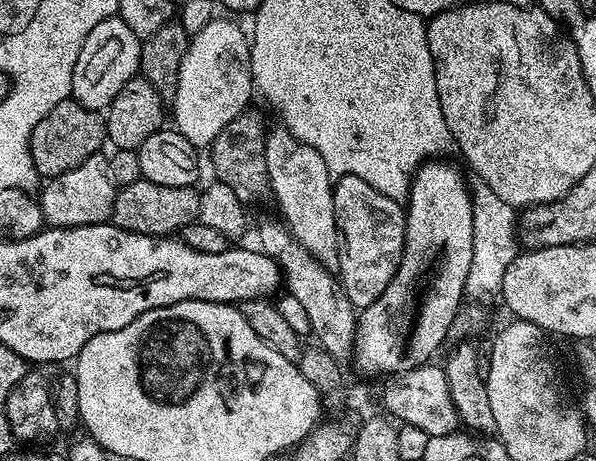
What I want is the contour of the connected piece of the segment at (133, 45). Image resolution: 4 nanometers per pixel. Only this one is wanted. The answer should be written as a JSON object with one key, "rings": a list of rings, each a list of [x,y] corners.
{"rings":[[[118,16],[99,22],[89,32],[77,56],[71,78],[71,96],[87,109],[104,111],[120,93],[125,82],[138,75],[142,41]]]}

